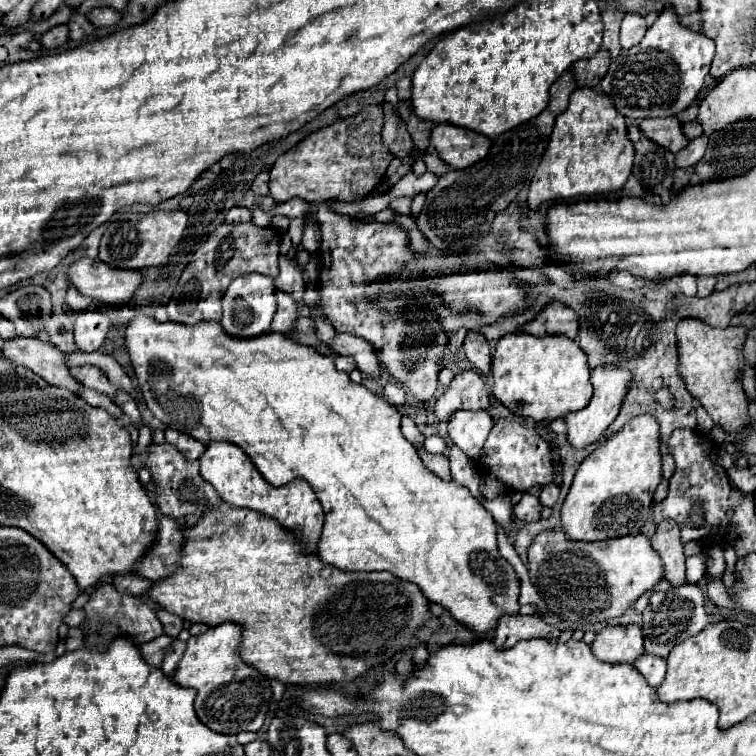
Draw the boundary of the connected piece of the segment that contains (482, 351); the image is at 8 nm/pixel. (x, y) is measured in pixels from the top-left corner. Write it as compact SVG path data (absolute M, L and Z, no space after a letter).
M469 333L465 337L463 349L465 349L465 355L471 361L471 365L483 377L489 377L489 373L491 373L491 347L489 347L487 339L481 337L479 333Z

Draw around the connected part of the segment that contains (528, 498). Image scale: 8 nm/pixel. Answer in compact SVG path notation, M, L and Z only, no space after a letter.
M525 493L523 499L513 507L513 513L517 519L525 521L525 523L531 523L531 521L539 521L541 519L541 501L537 495L531 495L531 493Z

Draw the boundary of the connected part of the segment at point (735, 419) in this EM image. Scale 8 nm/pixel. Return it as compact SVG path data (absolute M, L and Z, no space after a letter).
M683 319L677 325L679 373L685 379L689 393L695 399L699 399L699 403L707 409L715 425L719 425L725 433L737 433L751 425L747 413L747 395L739 381L745 367L745 357L741 353L743 345L745 345L743 327L715 329L699 319Z

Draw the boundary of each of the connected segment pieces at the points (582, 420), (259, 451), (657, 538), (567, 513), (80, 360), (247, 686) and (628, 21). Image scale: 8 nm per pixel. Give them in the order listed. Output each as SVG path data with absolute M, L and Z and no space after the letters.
M597 367L597 369L591 371L591 383L595 387L595 393L593 393L589 405L585 409L569 413L565 417L567 439L573 445L573 449L589 447L615 421L615 417L621 411L621 405L625 401L625 393L629 391L629 381L633 381L633 373L629 373L629 369L621 369L621 367Z
M137 315L125 333L125 345L131 355L131 363L135 369L135 377L139 381L139 389L143 393L143 399L147 407L153 411L153 415L163 421L167 427L173 427L197 441L211 443L211 441L229 441L237 447L241 447L263 479L273 487L283 487L293 479L305 479L309 481L311 489L317 493L317 499L325 511L325 525L319 539L317 555L321 555L321 561L341 569L341 571L389 571L395 577L401 577L405 581L413 581L419 585L419 589L425 593L425 599L429 603L437 603L443 609L451 613L451 617L465 625L467 629L473 629L477 633L491 631L497 627L497 621L503 615L517 615L519 613L519 579L515 569L501 557L499 561L499 549L497 549L497 529L493 515L469 493L469 489L457 485L455 481L445 483L435 473L431 473L423 461L419 459L415 447L403 437L401 433L401 413L393 403L387 399L371 393L361 383L353 383L347 373L337 371L331 357L319 355L307 345L301 345L297 341L287 339L283 333L265 333L253 339L233 339L223 333L219 323L213 321L201 321L197 325L179 325L179 323L157 323L155 319L147 315Z
M665 519L657 527L657 531L651 539L653 549L659 553L659 557L663 561L663 569L665 569L663 577L673 587L687 581L685 579L685 555L683 555L683 543L681 543L679 533L681 533L679 525L671 519Z
M651 415L629 421L619 433L587 455L575 473L561 509L561 523L573 541L603 541L637 535L645 525L657 485L661 483L659 425Z
M75 351L73 355L67 355L67 365L97 365L99 369L103 369L109 377L109 381L121 389L127 389L131 395L135 395L131 379L125 375L125 371L121 369L121 365L111 357L111 355L103 355L103 353L81 353Z
M221 623L217 627L207 629L205 633L197 635L197 637L189 637L187 641L187 649L177 665L177 671L173 675L173 681L177 685L183 687L193 687L197 691L195 697L195 713L199 717L199 721L203 725L207 725L209 729L213 729L215 733L227 733L227 735L235 735L239 731L259 731L263 727L265 715L269 711L269 703L271 703L271 685L269 679L263 677L257 669L249 667L239 655L237 655L237 647L241 643L241 635L243 629L235 623Z
M627 13L623 23L621 23L621 45L623 45L623 49L631 49L633 45L637 45L643 39L645 31L647 31L645 19L637 13Z

